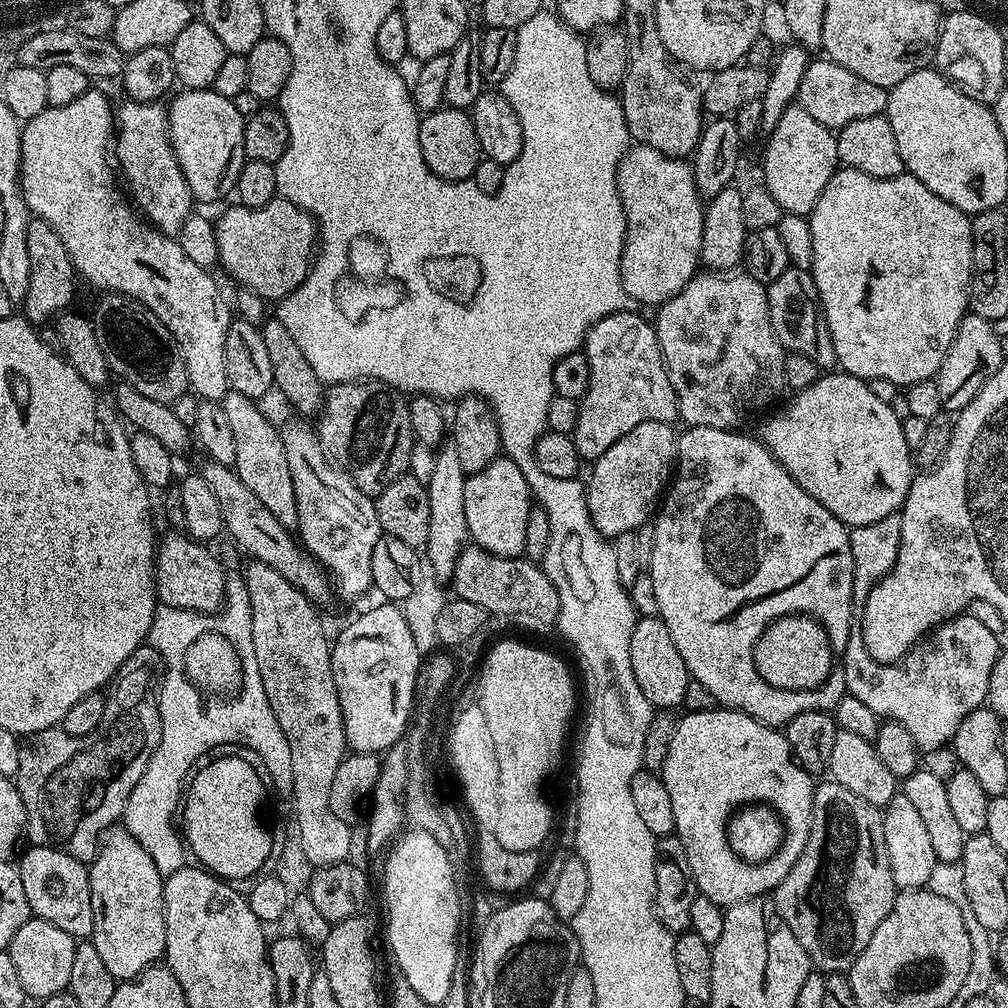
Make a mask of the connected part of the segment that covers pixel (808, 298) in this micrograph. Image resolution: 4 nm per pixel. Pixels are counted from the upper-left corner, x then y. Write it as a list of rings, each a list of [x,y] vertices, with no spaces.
[[[789,266],[786,274],[774,278],[774,282],[770,282],[766,287],[770,326],[774,326],[774,334],[785,353],[802,354],[813,360],[821,370],[835,369],[836,355],[832,349],[832,339],[824,321],[824,313],[820,311],[820,295],[812,273]]]

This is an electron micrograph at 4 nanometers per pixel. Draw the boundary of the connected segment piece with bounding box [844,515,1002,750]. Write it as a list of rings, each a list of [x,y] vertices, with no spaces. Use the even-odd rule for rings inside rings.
[[[899,515],[878,518],[878,522],[870,522],[870,526],[858,526],[849,531],[850,550],[854,554],[854,590],[852,599],[856,601],[852,606],[852,621],[850,622],[850,638],[846,642],[844,651],[844,687],[847,695],[859,698],[867,708],[874,710],[874,714],[885,721],[893,720],[906,726],[906,734],[914,738],[917,748],[921,750],[935,750],[945,747],[955,738],[958,726],[971,711],[981,707],[988,699],[990,686],[990,670],[994,670],[994,662],[1000,657],[1002,645],[998,636],[986,630],[967,614],[945,620],[939,628],[924,637],[919,644],[915,644],[905,656],[895,664],[883,664],[874,659],[866,650],[866,642],[862,638],[862,625],[859,620],[864,617],[863,600],[870,594],[870,590],[894,566],[898,558],[898,546],[902,538],[902,522]]]

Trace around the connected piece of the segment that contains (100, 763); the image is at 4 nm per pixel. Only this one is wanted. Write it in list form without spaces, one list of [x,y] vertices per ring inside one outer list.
[[[145,642],[138,646],[138,650],[134,650],[134,654],[123,666],[116,671],[114,683],[111,685],[112,692],[107,693],[108,701],[106,702],[106,714],[102,714],[102,722],[98,722],[98,726],[90,734],[85,736],[75,736],[74,734],[66,734],[63,727],[47,728],[41,732],[36,732],[33,736],[27,737],[23,741],[20,757],[18,758],[18,770],[14,777],[16,789],[20,791],[20,797],[24,803],[24,831],[26,840],[29,845],[38,848],[57,848],[66,854],[70,854],[70,858],[74,858],[78,862],[82,862],[85,866],[92,863],[92,859],[96,856],[96,851],[100,848],[100,842],[105,832],[113,827],[123,817],[124,807],[130,798],[130,794],[134,790],[134,786],[138,786],[138,778],[142,778],[142,773],[146,770],[146,762],[150,762],[150,754],[154,754],[154,750],[160,741],[160,697],[158,695],[158,677],[162,672],[162,661],[158,650],[154,650],[152,645]]]

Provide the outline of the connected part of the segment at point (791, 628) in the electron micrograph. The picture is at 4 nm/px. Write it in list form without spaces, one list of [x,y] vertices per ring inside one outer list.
[[[800,618],[784,620],[776,624],[768,634],[764,634],[764,628],[760,628],[756,644],[752,644],[750,648],[750,658],[756,676],[776,690],[812,694],[826,688],[826,684],[834,678],[832,674],[826,674],[830,656],[822,630],[816,624]]]

